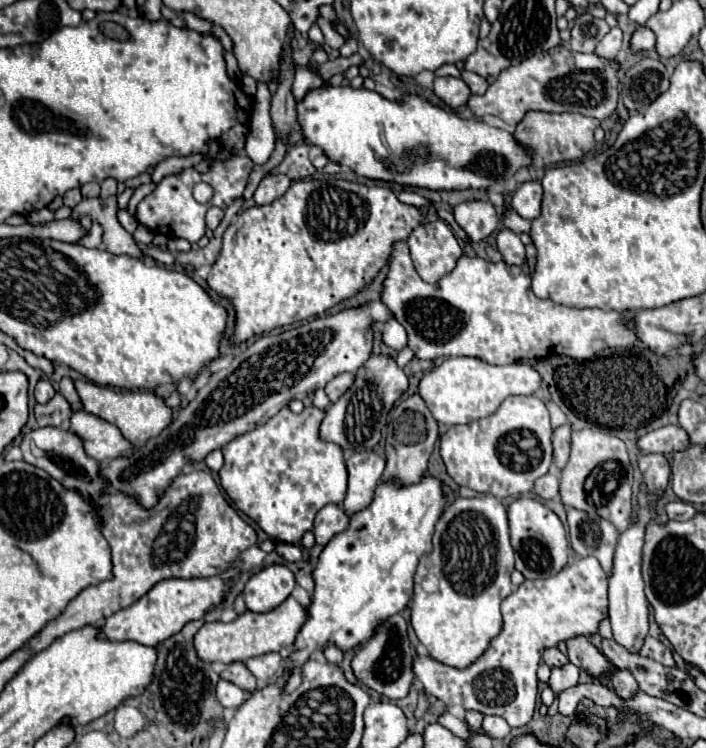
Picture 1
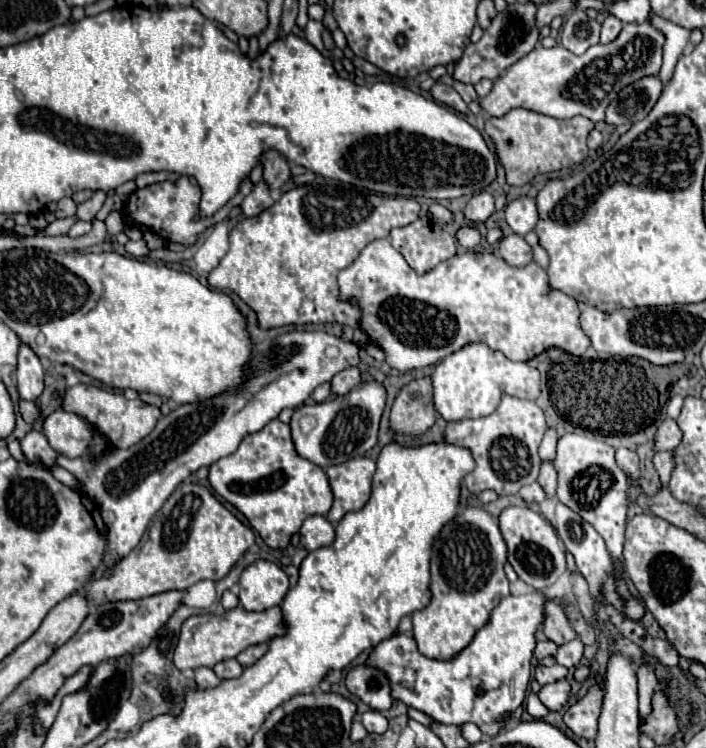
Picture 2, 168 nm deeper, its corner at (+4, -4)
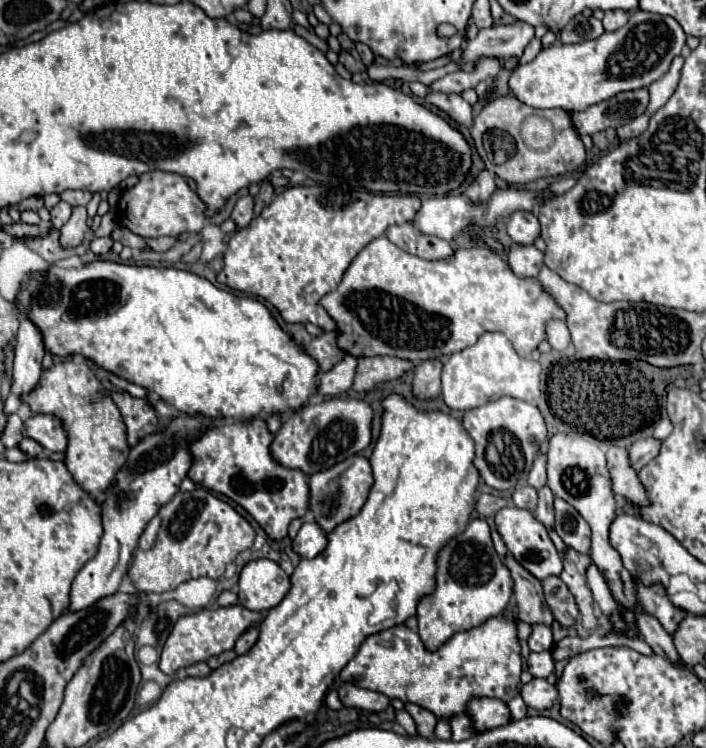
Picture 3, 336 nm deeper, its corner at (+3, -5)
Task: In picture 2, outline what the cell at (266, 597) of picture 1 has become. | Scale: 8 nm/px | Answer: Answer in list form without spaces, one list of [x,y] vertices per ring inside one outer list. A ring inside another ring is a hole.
[[[256,560],[240,576],[240,604],[250,612],[280,606],[288,592],[288,576],[268,560]]]

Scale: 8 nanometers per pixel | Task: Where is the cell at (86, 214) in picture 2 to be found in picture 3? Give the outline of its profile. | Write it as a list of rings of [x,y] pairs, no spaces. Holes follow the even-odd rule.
[[[75,207],[71,219],[61,227],[61,245],[75,247],[83,241],[83,233],[87,229],[87,211],[85,207]]]

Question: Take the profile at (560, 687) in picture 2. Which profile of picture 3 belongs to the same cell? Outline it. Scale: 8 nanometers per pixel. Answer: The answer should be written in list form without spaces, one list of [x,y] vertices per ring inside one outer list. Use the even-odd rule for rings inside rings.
[[[533,679],[531,683],[523,685],[521,695],[523,695],[523,701],[533,709],[551,709],[555,699],[559,697],[557,687],[547,683],[545,679]]]

